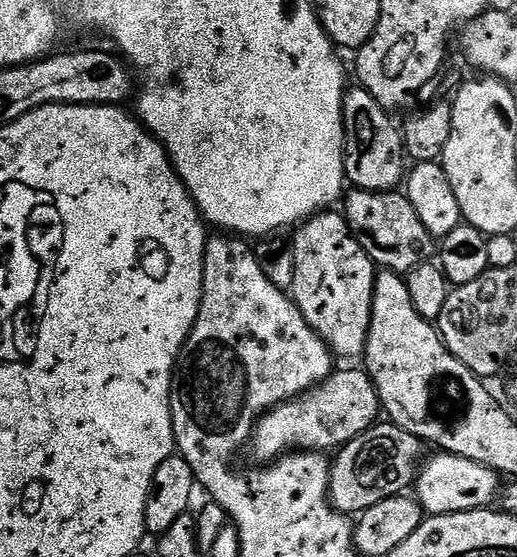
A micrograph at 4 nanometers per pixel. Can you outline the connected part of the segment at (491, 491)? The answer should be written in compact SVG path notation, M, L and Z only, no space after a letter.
M439 452L423 464L416 482L416 500L427 514L467 513L473 509L487 508L500 492L500 477L486 465L454 453Z

